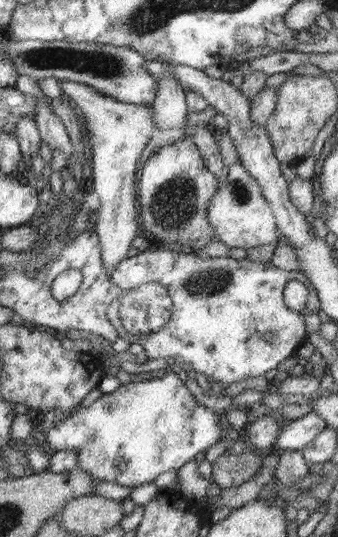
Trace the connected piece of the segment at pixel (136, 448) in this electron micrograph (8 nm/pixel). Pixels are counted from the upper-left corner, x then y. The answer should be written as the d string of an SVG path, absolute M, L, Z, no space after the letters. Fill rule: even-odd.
M176 373L166 374L162 378L152 378L141 382L129 382L127 384L121 384L120 387L113 393L104 393L96 401L92 402L90 406L79 407L74 411L70 418L66 418L64 422L60 422L58 426L50 428L48 430L47 442L55 452L61 452L62 450L72 451L78 454L78 469L86 470L97 482L114 482L124 487L138 487L142 484L153 482L160 474L169 471L178 471L184 464L191 462L195 459L200 459L210 447L213 447L219 441L222 440L223 429L221 428L219 414L213 412L213 410L206 407L206 405L198 403L193 399L190 390L185 385L183 375Z

